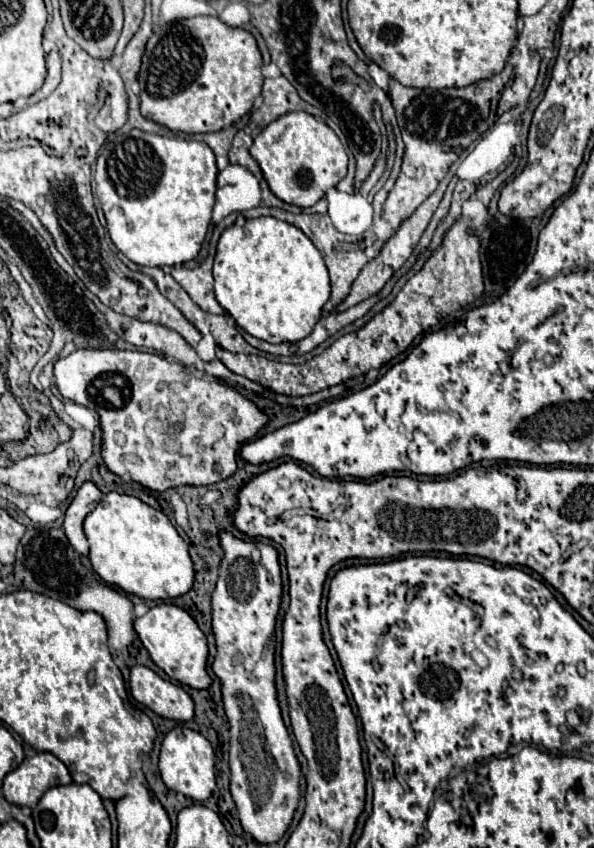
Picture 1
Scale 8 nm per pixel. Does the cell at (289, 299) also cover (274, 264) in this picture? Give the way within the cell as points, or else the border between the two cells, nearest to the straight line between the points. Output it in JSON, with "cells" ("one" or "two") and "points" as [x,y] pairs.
{"cells":"one","points":[[285,303]]}

